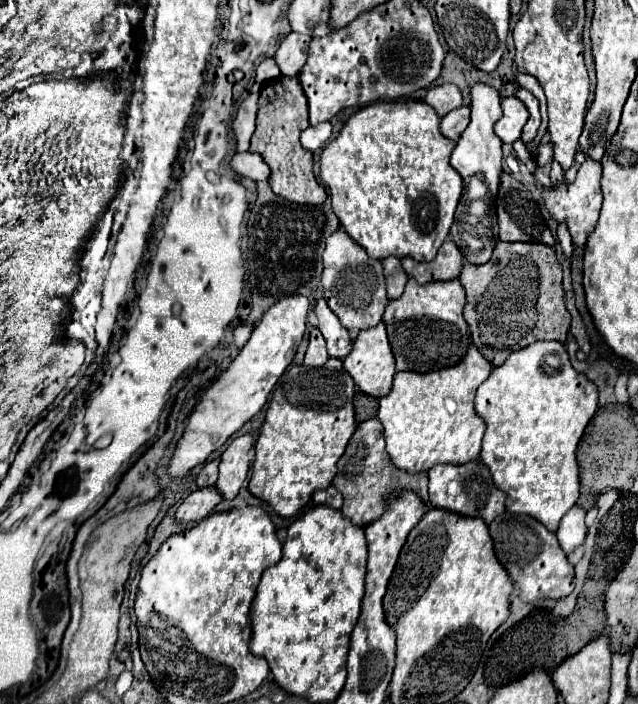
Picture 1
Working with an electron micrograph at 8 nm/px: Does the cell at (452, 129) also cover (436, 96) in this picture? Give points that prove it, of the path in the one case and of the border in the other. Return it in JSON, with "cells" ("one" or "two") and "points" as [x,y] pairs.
{"cells":"two","points":[[440,118],[445,117],[445,115],[453,111],[453,109],[457,109],[457,107],[462,106]]}

